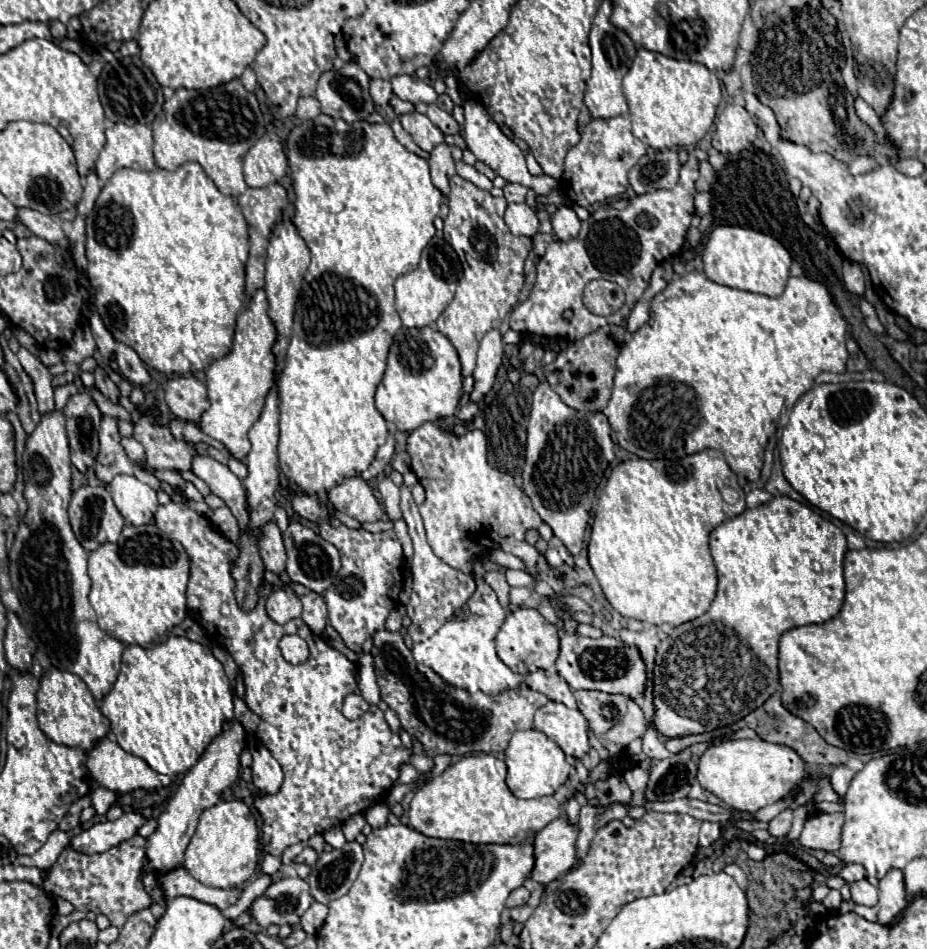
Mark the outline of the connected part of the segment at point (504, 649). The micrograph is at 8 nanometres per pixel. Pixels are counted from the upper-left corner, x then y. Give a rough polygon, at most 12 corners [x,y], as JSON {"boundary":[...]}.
{"boundary":[[513,610],[497,656],[519,684],[556,670],[557,628],[539,610]]}

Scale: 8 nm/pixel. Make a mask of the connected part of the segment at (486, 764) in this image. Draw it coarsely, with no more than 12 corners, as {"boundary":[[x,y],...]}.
{"boundary":[[491,754],[463,756],[413,796],[409,826],[523,844],[563,814],[519,800]]}

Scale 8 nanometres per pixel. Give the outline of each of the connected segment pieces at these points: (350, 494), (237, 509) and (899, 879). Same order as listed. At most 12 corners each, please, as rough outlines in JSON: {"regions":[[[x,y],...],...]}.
{"regions":[[[347,478],[327,496],[339,512],[359,522],[383,516],[371,486]],[[207,454],[193,456],[191,472],[211,488],[245,528],[243,482]],[[903,872],[879,882],[879,904],[855,906],[865,920],[891,924],[907,908]]]}

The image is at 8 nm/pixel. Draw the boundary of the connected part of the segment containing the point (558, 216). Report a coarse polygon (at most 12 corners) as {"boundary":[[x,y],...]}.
{"boundary":[[559,206],[551,216],[553,234],[563,242],[581,228],[569,206]]}

